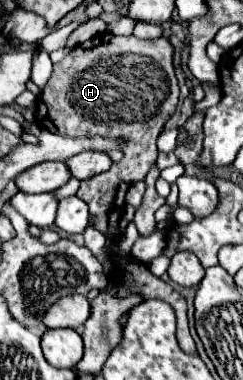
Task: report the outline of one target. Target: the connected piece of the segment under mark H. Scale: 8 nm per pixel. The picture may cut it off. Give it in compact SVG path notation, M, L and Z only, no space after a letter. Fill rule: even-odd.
M110 31L100 33L70 51L70 55L54 65L52 77L48 79L44 93L38 101L36 123L46 127L52 133L68 135L68 137L90 137L90 135L108 135L128 139L122 147L122 161L114 163L106 173L94 175L90 185L78 189L78 197L84 199L90 207L90 215L94 217L94 225L106 235L108 257L114 263L112 281L120 285L118 297L126 297L130 293L140 293L144 299L160 299L172 305L176 311L178 323L178 343L186 353L196 355L196 345L188 329L188 307L186 299L174 291L168 283L154 277L144 263L132 261L128 255L116 255L116 245L120 241L118 221L124 207L124 195L128 187L136 181L142 181L150 171L150 165L156 163L158 149L156 139L164 129L164 123L176 111L180 99L180 87L174 75L174 47L166 37L140 41L136 37L116 37ZM130 275L134 287L126 287L124 277Z

